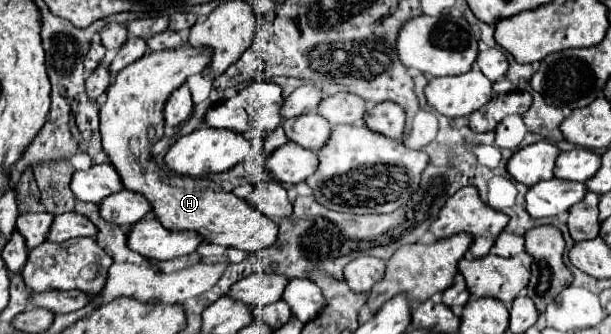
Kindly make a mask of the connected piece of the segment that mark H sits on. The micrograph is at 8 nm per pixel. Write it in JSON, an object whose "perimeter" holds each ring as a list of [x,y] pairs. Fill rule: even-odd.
{"perimeter":[[[184,44],[182,48],[176,48],[176,50],[150,52],[150,54],[142,56],[140,60],[136,60],[134,64],[120,70],[118,76],[116,76],[116,82],[110,86],[110,90],[106,94],[108,98],[106,98],[104,106],[100,108],[102,146],[104,146],[106,154],[110,156],[114,168],[118,170],[124,188],[146,196],[150,200],[152,208],[154,208],[156,218],[166,228],[172,228],[172,230],[196,230],[196,232],[202,232],[204,242],[232,246],[232,248],[240,248],[240,250],[246,250],[246,252],[258,252],[260,248],[270,246],[270,244],[276,242],[278,224],[274,220],[262,216],[262,212],[258,212],[254,206],[250,206],[248,200],[236,198],[232,192],[222,190],[212,180],[188,178],[188,176],[178,176],[178,174],[166,172],[152,160],[152,156],[148,156],[148,154],[152,154],[150,152],[152,146],[164,134],[164,112],[162,110],[164,110],[164,104],[166,104],[168,96],[176,88],[180,88],[186,82],[188,76],[200,74],[208,64],[210,64],[210,52],[206,48],[190,48],[188,44]]]}

